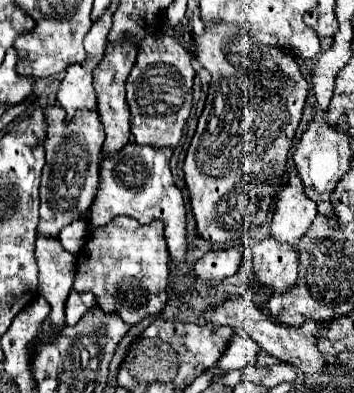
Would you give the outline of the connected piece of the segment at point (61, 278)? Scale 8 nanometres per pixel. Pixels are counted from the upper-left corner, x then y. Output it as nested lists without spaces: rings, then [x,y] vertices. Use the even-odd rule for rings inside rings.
[[[37,237],[37,243],[35,243],[35,257],[37,257],[37,265],[39,265],[39,293],[47,299],[47,303],[51,305],[51,313],[47,315],[47,319],[43,321],[39,333],[35,335],[35,339],[27,345],[27,357],[29,357],[29,363],[33,361],[35,353],[39,351],[41,345],[47,345],[47,343],[53,343],[59,329],[63,329],[63,323],[65,323],[65,301],[71,293],[71,287],[73,287],[73,275],[75,275],[75,257],[71,253],[67,253],[61,243],[53,237]]]

